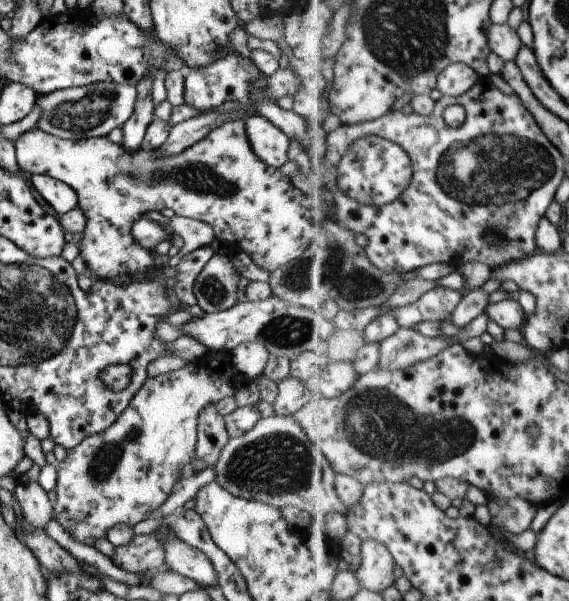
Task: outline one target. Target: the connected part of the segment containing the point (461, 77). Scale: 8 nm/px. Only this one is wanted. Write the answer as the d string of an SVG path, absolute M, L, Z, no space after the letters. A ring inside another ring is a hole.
M454 63L441 73L438 89L445 96L463 97L483 80L480 72L468 63Z

